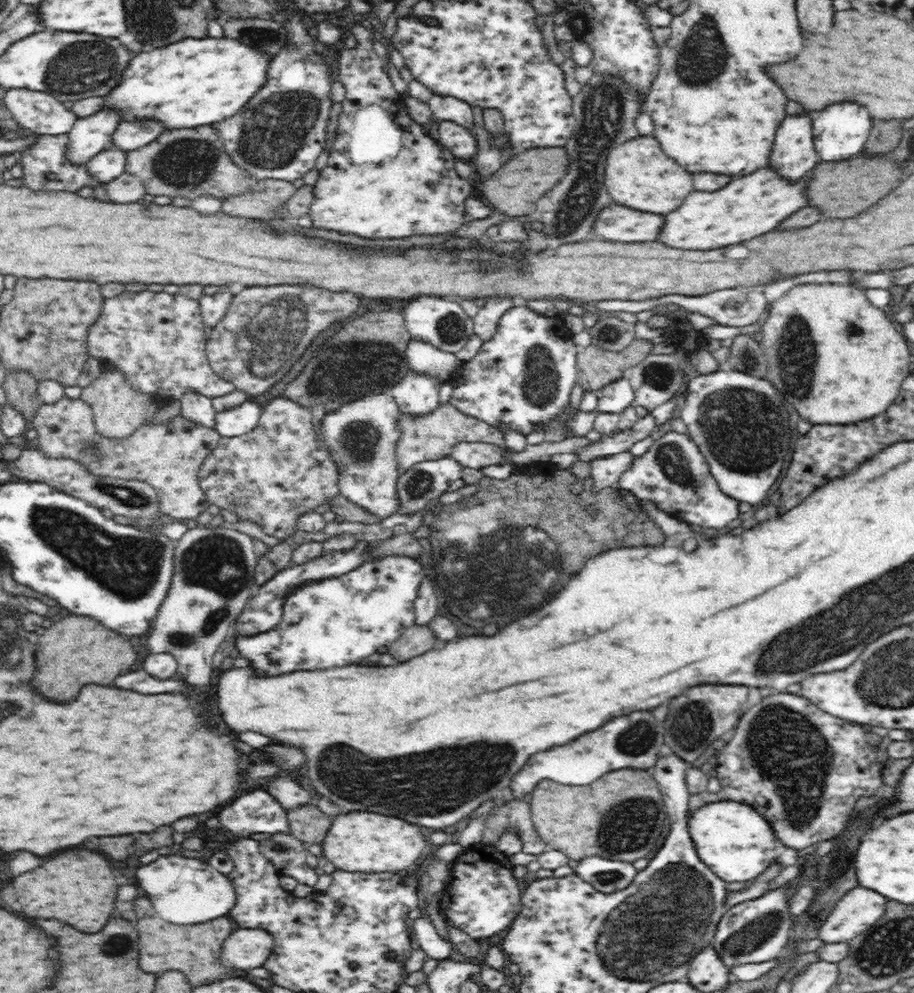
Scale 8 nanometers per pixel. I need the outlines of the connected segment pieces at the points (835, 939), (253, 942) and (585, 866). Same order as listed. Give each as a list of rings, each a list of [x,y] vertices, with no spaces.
[[[858,884],[844,894],[828,918],[825,918],[824,924],[818,930],[819,939],[823,940],[826,945],[840,944],[840,942],[849,943],[858,934],[864,933],[864,930],[883,917],[887,901],[887,898],[880,896],[874,890],[861,888]]]
[[[238,928],[226,938],[222,946],[222,958],[230,962],[234,968],[250,970],[250,968],[258,968],[267,962],[274,946],[274,938],[268,931]]]
[[[590,856],[579,860],[575,873],[584,882],[596,886],[596,890],[604,890],[604,894],[612,894],[616,890],[624,890],[632,884],[638,870],[628,862],[606,860],[598,856]]]

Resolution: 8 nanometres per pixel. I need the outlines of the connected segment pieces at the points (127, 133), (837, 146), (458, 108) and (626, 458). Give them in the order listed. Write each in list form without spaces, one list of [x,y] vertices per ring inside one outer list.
[[[158,121],[121,122],[111,136],[110,144],[118,146],[120,150],[130,152],[140,148],[153,140],[168,127]]]
[[[842,102],[842,104],[832,104],[822,112],[812,112],[812,128],[816,134],[814,146],[820,158],[826,162],[838,162],[850,154],[858,154],[864,148],[872,128],[872,120],[864,106],[858,106],[854,102]]]
[[[432,95],[427,102],[438,121],[451,121],[468,130],[474,125],[472,107],[458,98],[444,95]]]
[[[630,451],[614,454],[611,457],[594,459],[590,462],[592,478],[594,480],[593,495],[600,492],[602,488],[619,489],[618,482],[620,477],[634,462],[634,456]]]

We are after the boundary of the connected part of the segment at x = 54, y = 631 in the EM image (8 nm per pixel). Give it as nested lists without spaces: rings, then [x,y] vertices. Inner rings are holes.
[[[68,616],[54,622],[42,636],[40,636],[40,650],[36,650],[36,676],[34,686],[52,702],[72,700],[84,684],[102,684],[110,686],[116,676],[126,674],[128,668],[138,660],[138,652],[130,638],[122,638],[112,634],[112,630],[92,622],[92,618]],[[86,630],[86,632],[84,632]],[[126,646],[126,652],[120,650]],[[94,656],[98,656],[94,660]]]

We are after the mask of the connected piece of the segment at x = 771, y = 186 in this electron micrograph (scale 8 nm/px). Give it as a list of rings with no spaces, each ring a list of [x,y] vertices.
[[[758,170],[744,178],[732,180],[726,188],[716,192],[694,190],[676,212],[668,214],[668,226],[664,226],[664,234],[660,234],[658,242],[682,250],[714,250],[728,244],[746,242],[774,230],[784,218],[804,208],[806,182],[808,178],[788,182],[772,170]]]

